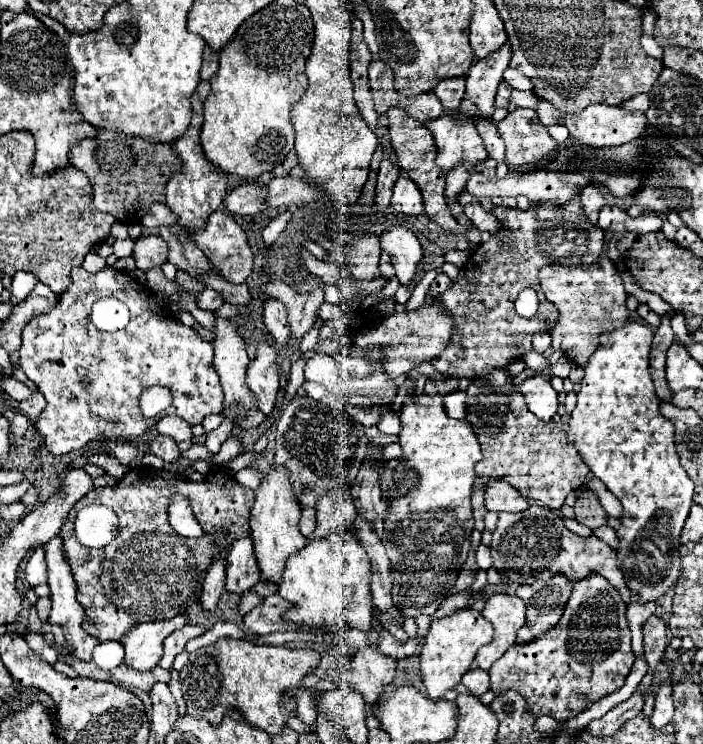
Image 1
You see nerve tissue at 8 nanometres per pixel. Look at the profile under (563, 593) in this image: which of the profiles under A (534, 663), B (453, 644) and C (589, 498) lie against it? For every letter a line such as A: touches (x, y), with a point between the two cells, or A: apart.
A: touches (553, 625)
B: apart
C: apart

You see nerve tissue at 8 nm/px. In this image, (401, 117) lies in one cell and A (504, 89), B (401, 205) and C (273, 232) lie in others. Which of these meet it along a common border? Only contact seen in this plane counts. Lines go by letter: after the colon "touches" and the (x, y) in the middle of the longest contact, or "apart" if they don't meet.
A: apart
B: touches (418, 189)
C: apart

